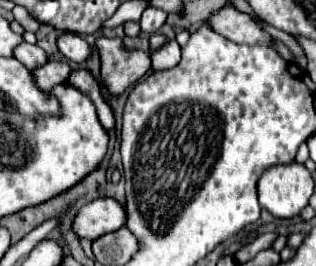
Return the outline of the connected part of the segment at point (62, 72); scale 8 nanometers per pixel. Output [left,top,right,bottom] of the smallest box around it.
[31,61,71,91]

